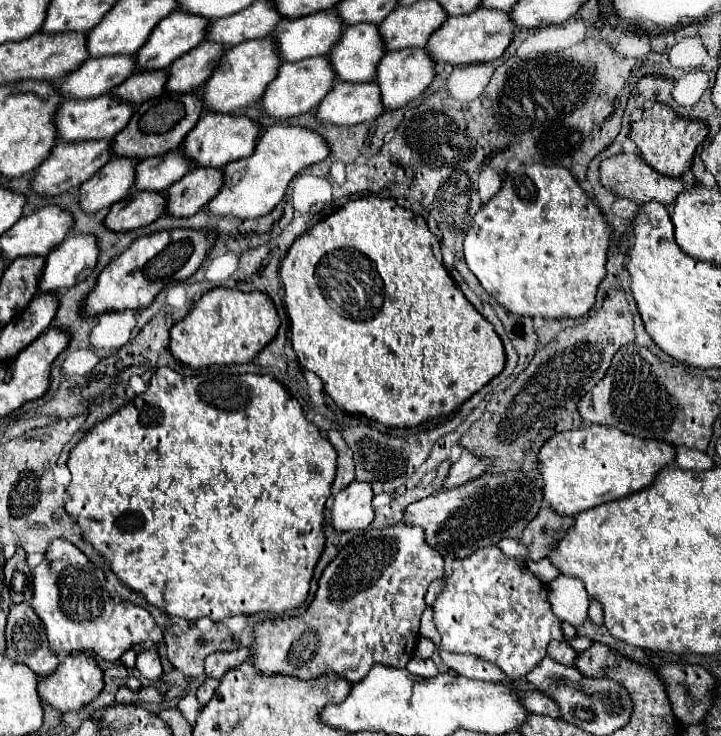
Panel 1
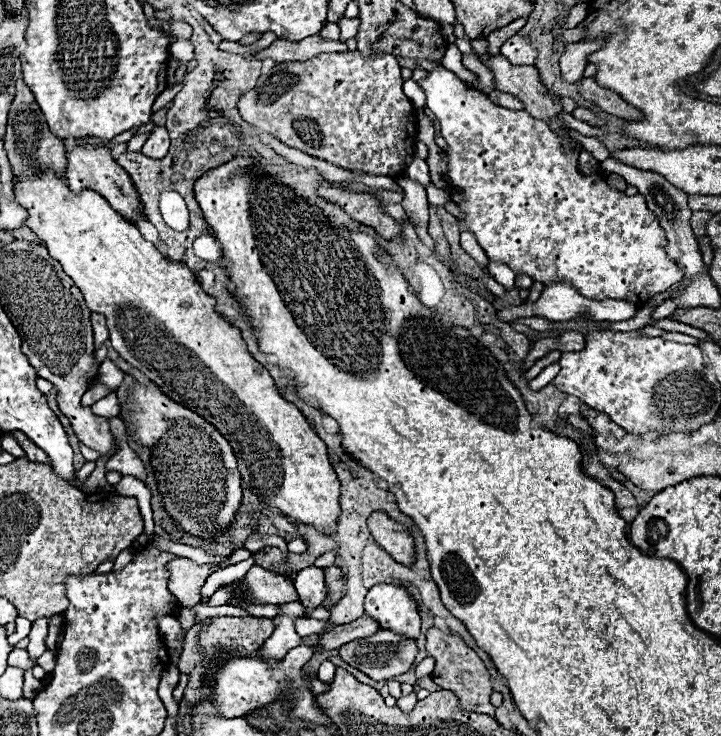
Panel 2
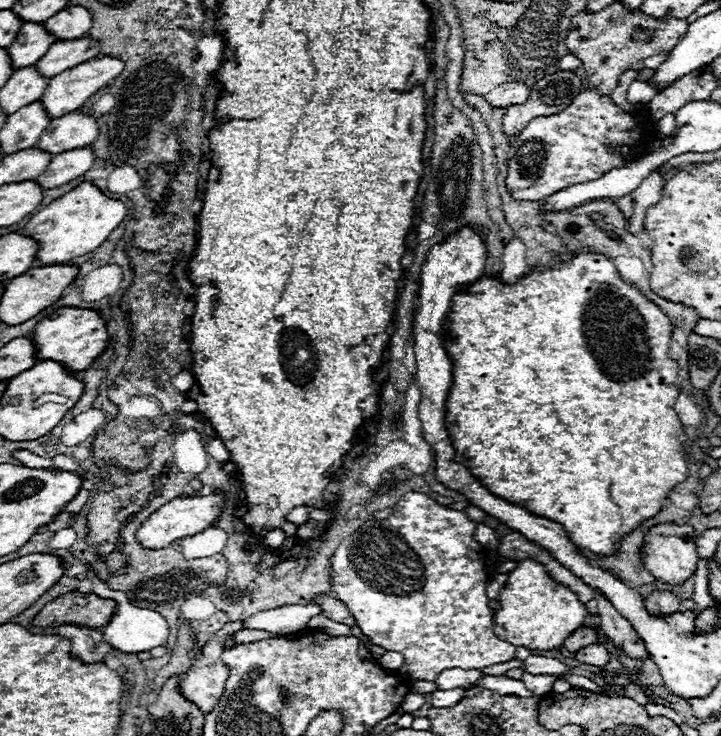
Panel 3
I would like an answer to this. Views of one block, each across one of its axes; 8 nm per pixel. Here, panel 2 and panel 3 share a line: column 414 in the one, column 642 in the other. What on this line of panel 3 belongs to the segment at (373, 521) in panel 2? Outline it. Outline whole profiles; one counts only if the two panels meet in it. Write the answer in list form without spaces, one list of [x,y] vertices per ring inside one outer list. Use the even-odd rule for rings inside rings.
[[[658,524],[648,530],[646,540],[644,540],[644,550],[642,550],[642,560],[644,566],[656,576],[660,582],[666,582],[670,586],[684,584],[690,576],[696,574],[698,566],[698,552],[696,552],[696,532],[690,524],[678,526],[678,524]]]

